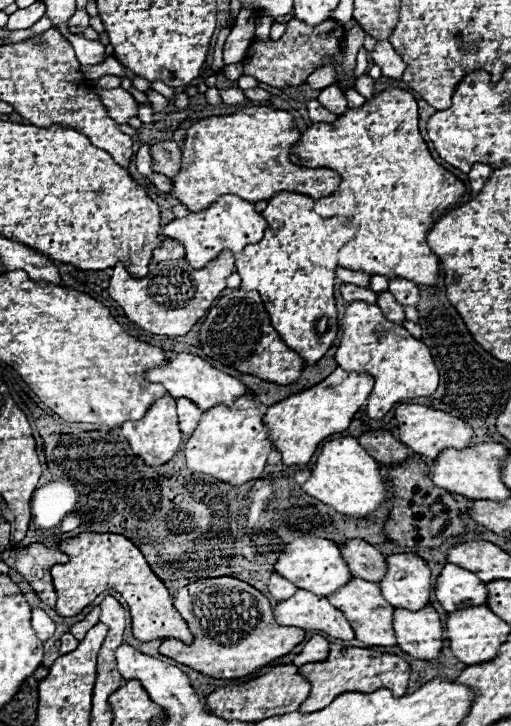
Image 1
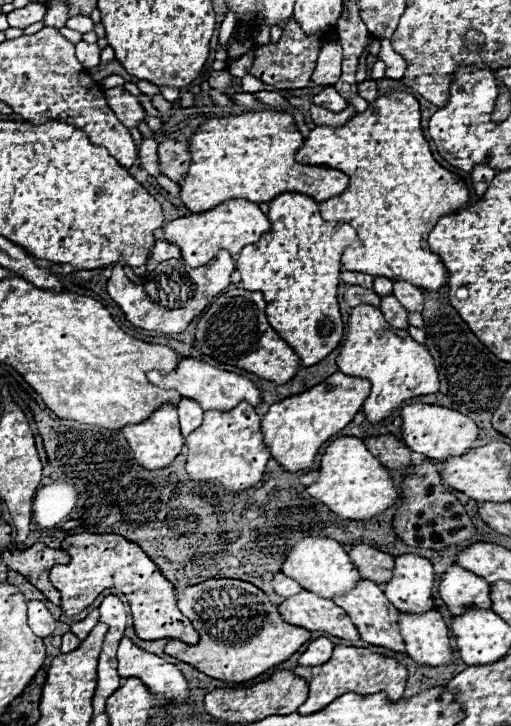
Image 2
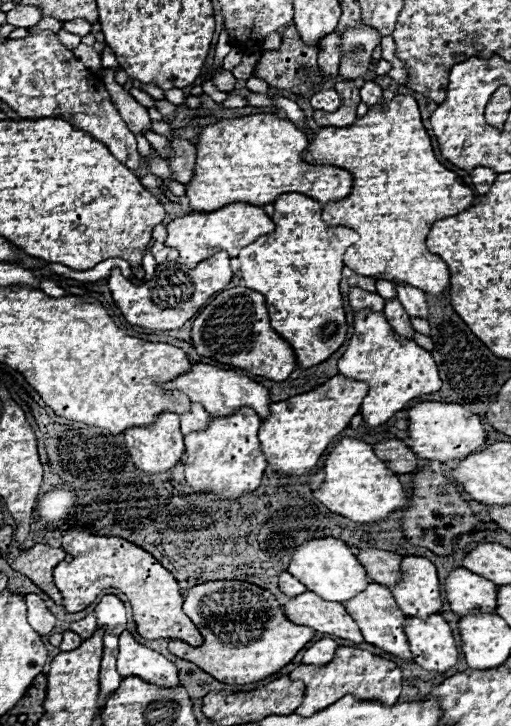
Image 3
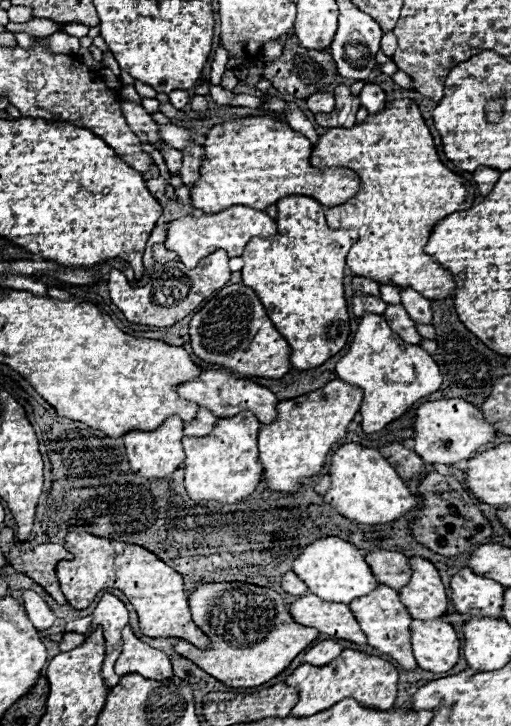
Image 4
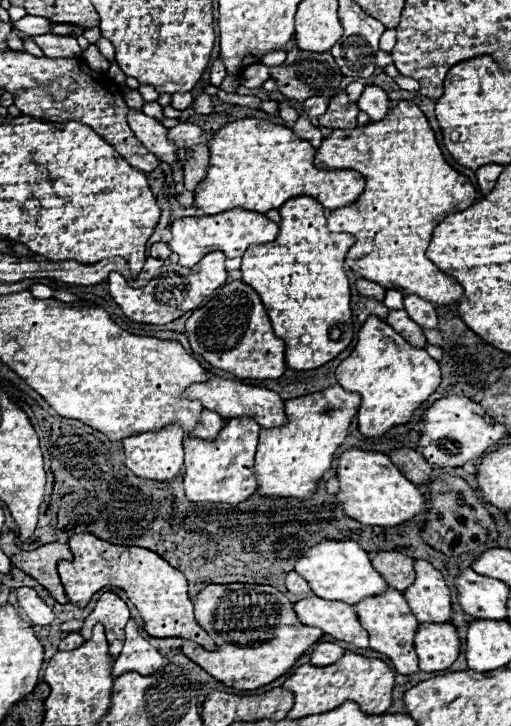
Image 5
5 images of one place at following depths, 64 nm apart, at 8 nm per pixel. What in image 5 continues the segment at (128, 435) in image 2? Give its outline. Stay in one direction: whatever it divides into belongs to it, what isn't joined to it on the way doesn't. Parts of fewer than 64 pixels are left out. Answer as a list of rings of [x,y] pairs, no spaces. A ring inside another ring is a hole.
[[[170,424],[164,430],[158,432],[144,432],[124,438],[124,454],[126,454],[126,466],[140,478],[146,480],[172,480],[180,474],[184,464],[184,452],[182,452],[182,438],[184,430],[180,424]]]

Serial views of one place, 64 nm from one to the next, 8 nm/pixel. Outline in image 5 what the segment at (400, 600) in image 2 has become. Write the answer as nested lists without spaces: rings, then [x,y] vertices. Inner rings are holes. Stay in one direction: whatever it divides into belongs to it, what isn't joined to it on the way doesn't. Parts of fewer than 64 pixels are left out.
[[[414,560],[416,580],[404,590],[404,598],[418,622],[448,622],[452,596],[444,576],[426,560]]]

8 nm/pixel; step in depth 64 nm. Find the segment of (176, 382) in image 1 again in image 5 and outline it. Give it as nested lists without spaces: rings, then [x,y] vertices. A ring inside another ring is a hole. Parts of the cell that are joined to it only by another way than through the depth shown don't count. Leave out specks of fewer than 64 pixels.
[[[210,374],[210,380],[206,382],[194,382],[190,384],[184,392],[184,398],[188,400],[198,400],[206,410],[212,410],[216,414],[220,414],[222,418],[238,418],[238,416],[252,416],[262,428],[276,428],[286,424],[286,414],[284,414],[284,400],[268,390],[268,388],[260,388],[260,386],[252,386],[252,384],[242,384],[236,380],[228,380],[222,376],[214,376]]]

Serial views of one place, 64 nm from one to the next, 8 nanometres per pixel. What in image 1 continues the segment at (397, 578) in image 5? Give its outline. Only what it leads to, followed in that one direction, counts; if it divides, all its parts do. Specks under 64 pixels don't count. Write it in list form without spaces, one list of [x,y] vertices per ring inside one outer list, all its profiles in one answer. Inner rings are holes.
[[[350,538],[340,544],[342,558],[346,558],[354,578],[378,582],[386,574],[386,558],[368,542],[360,538]]]

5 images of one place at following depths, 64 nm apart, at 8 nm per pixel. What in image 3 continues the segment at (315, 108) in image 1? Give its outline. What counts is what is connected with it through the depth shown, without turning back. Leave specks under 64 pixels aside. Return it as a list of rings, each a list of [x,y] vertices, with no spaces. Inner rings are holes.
[[[342,104],[336,112],[314,110],[312,118],[318,126],[350,126],[356,120],[356,104]]]

